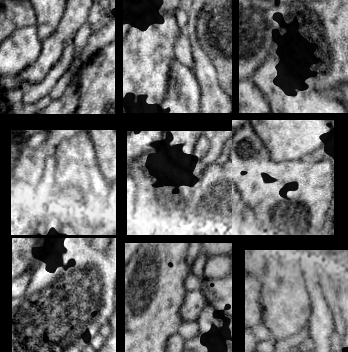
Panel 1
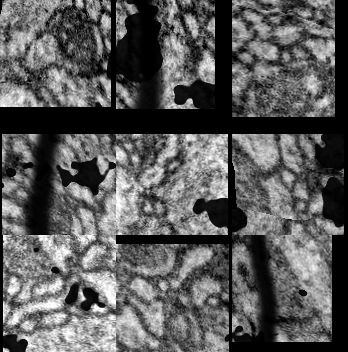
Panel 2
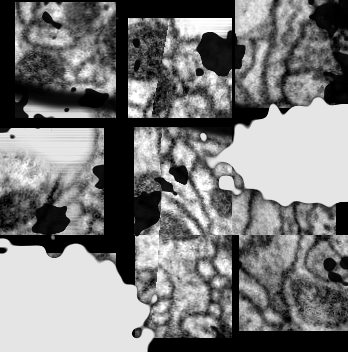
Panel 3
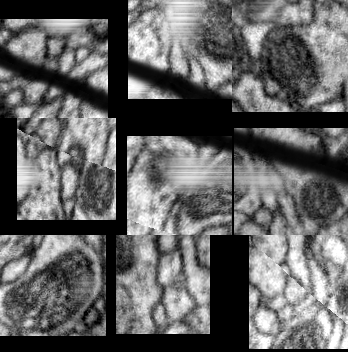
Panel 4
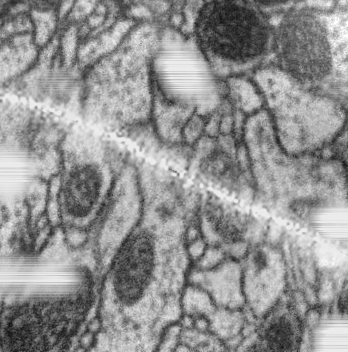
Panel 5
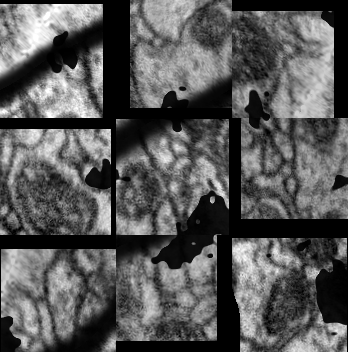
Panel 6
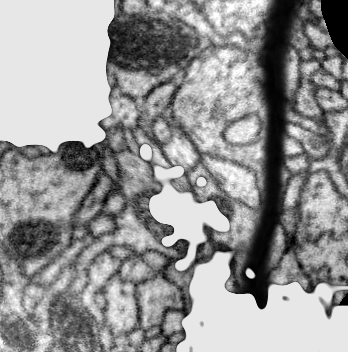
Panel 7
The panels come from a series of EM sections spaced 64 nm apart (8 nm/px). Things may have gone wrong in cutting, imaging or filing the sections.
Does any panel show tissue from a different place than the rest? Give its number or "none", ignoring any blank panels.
2

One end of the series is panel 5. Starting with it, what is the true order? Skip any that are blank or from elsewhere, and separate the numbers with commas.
5, 1, 4, 6, 7, 3

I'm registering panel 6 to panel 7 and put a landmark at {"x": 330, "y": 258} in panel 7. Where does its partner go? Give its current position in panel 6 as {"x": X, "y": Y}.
{"x": 103, "y": 134}

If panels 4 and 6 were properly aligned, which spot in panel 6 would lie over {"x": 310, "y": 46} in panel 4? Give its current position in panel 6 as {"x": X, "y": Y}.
{"x": 269, "y": 282}

